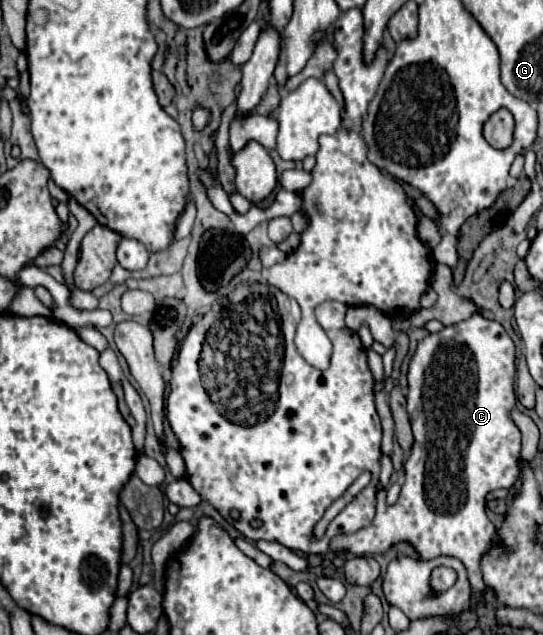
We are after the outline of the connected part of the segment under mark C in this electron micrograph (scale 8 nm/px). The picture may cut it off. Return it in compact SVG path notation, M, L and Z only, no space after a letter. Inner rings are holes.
M473 313L469 319L461 321L461 323L455 323L455 325L449 325L445 329L441 329L439 333L431 333L427 335L419 345L417 345L417 351L409 363L409 393L407 393L407 413L409 413L409 421L411 421L411 427L413 427L413 447L411 447L411 455L409 459L405 461L405 483L401 487L401 495L399 495L399 501L395 503L395 507L387 507L385 513L389 515L377 515L377 523L373 521L371 523L371 531L373 533L379 533L377 537L383 537L383 539L367 539L367 527L355 531L355 533L343 533L343 535L337 535L331 539L331 551L333 553L341 553L347 551L347 553L353 553L353 555L377 555L377 553L385 553L393 543L399 543L399 541L409 541L415 545L415 549L419 551L421 559L435 559L435 557L441 557L441 555L447 555L447 557L455 557L459 559L465 569L467 569L467 575L469 575L469 583L471 583L471 589L475 595L481 595L483 593L483 573L481 573L481 557L491 551L491 547L495 547L497 543L497 529L493 527L493 523L487 519L485 515L485 495L493 489L511 489L513 483L517 481L519 477L519 469L521 469L521 435L519 435L519 429L513 425L513 421L509 419L509 411L515 409L515 393L513 393L513 377L515 377L515 345L511 341L511 337L505 333L505 329L501 327L501 323L493 321L493 319L485 319L481 313Z

